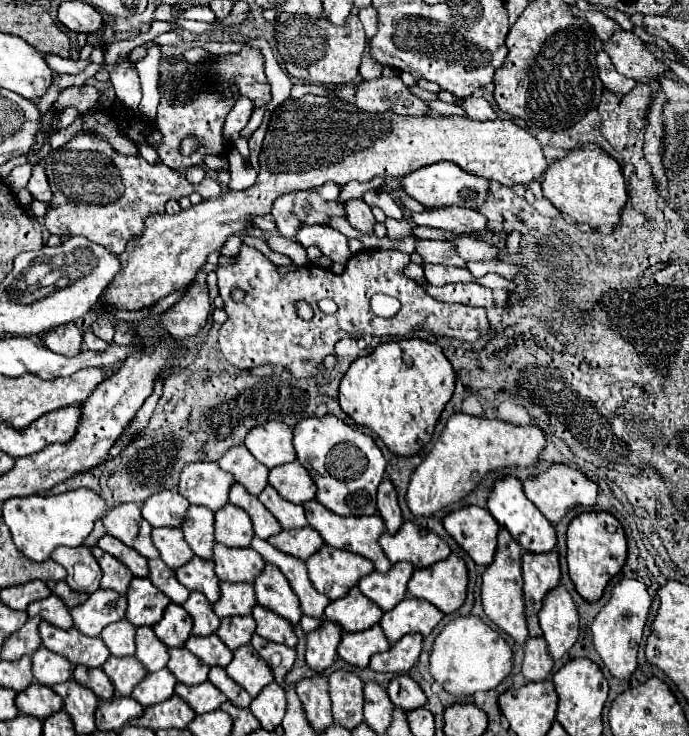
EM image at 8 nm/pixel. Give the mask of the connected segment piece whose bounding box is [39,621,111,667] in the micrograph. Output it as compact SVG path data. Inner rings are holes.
M43 621L39 625L39 633L43 639L43 645L49 651L55 651L57 655L69 659L73 665L85 665L85 667L103 667L103 663L109 659L109 649L99 637L85 637L75 627L73 629L59 629L51 623Z

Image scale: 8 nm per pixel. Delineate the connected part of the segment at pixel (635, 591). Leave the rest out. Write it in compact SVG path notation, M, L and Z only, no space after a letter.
M621 579L611 591L611 599L597 613L591 625L593 645L597 653L601 655L605 667L617 679L629 679L637 667L637 651L639 651L649 609L651 609L651 595L647 593L647 587L637 579Z

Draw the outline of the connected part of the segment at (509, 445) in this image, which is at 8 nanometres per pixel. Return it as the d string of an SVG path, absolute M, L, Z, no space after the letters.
M455 413L449 417L443 433L439 435L439 441L433 445L429 455L413 471L409 487L407 487L407 505L415 517L433 515L433 513L441 511L443 507L447 507L449 503L457 503L459 499L463 499L465 493L473 491L489 471L515 467L515 465L517 467L533 467L539 461L543 447L545 447L545 435L535 425L523 427L523 425L513 425L513 423L507 423L501 419L487 419L487 417L467 415L467 413Z

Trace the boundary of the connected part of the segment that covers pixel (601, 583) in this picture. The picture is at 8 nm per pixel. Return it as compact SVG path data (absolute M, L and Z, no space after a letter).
M589 511L577 515L567 529L567 563L569 563L569 575L575 583L577 593L585 601L597 601L603 595L605 585L613 575L617 575L627 557L627 541L621 523L605 511Z

